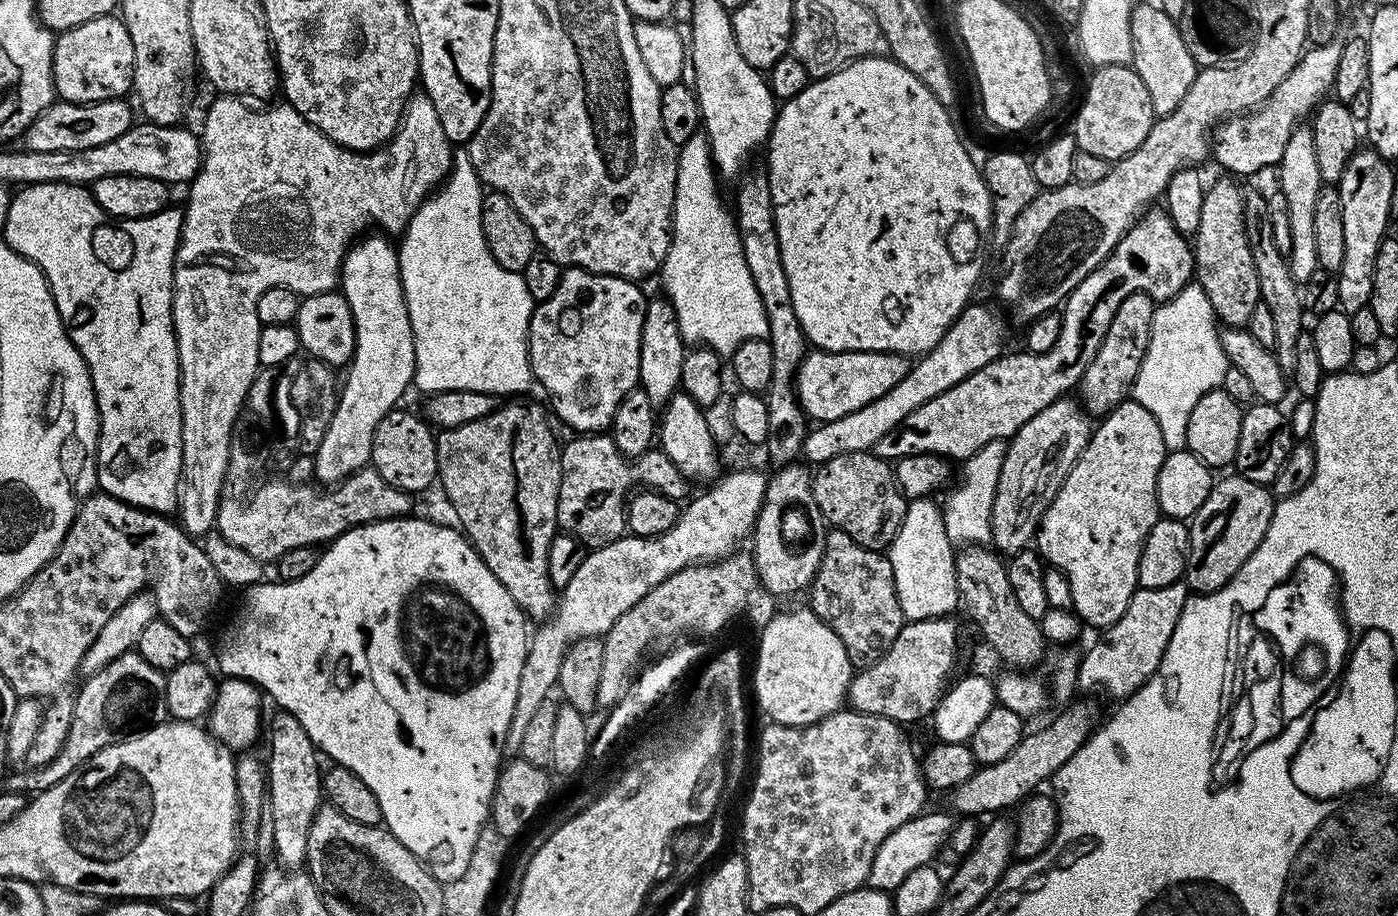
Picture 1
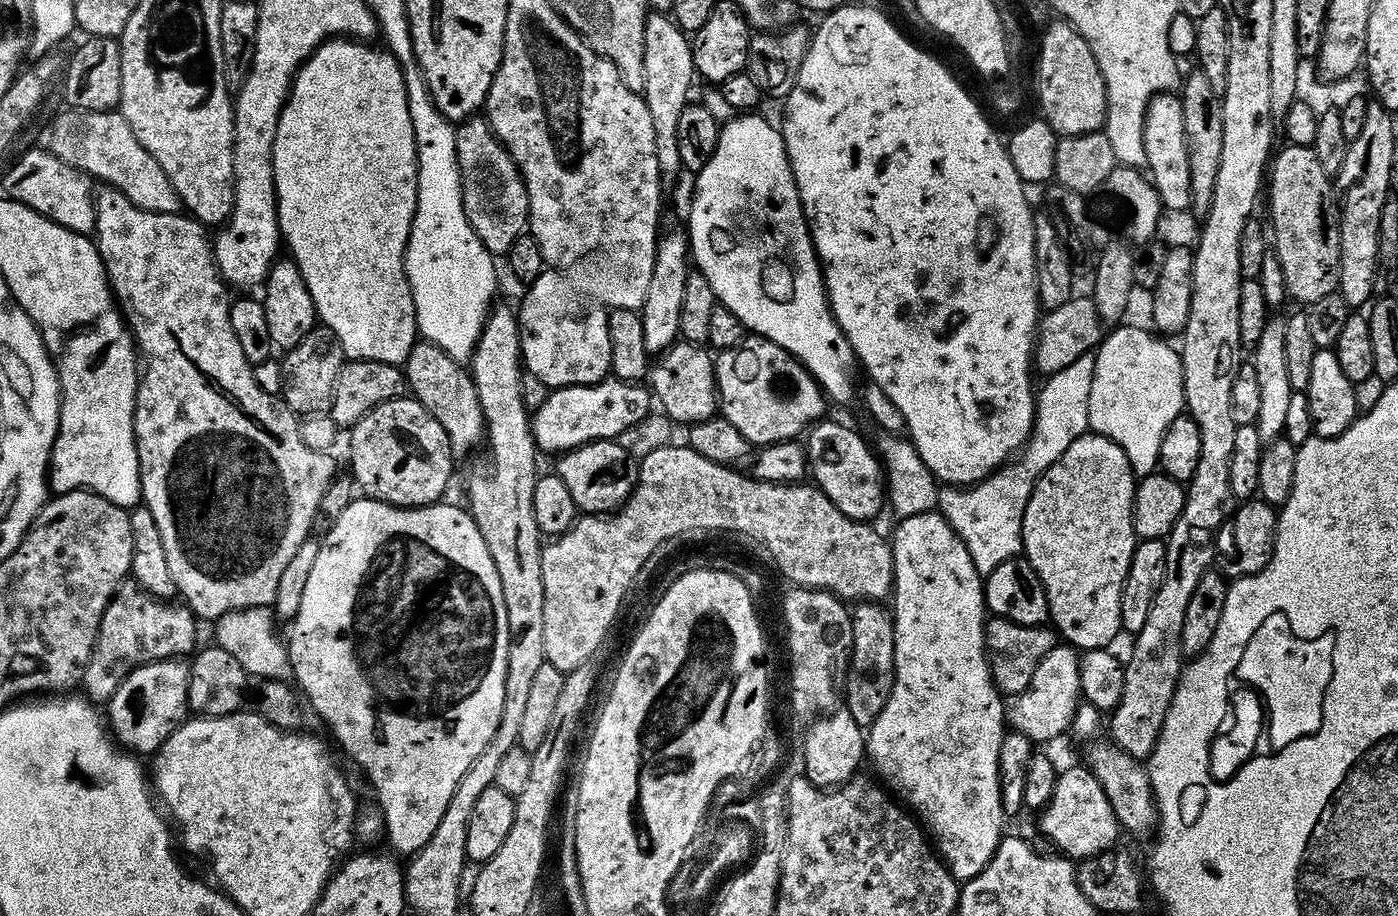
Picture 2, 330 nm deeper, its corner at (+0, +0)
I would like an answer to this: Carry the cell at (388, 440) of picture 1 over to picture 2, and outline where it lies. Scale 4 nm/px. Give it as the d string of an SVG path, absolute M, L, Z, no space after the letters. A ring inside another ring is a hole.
M414 398L387 400L350 429L352 476L363 495L393 508L427 508L435 504L452 480L454 453L442 422Z

